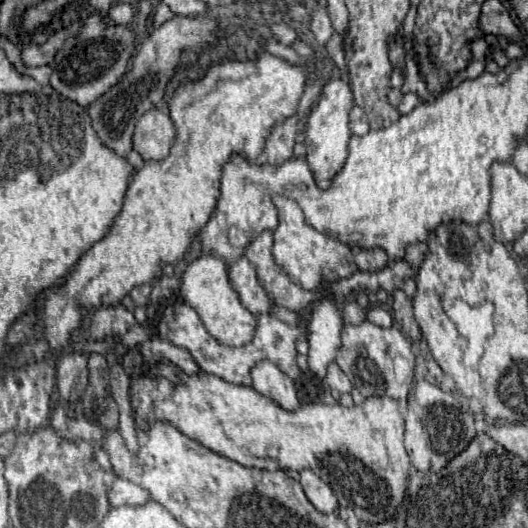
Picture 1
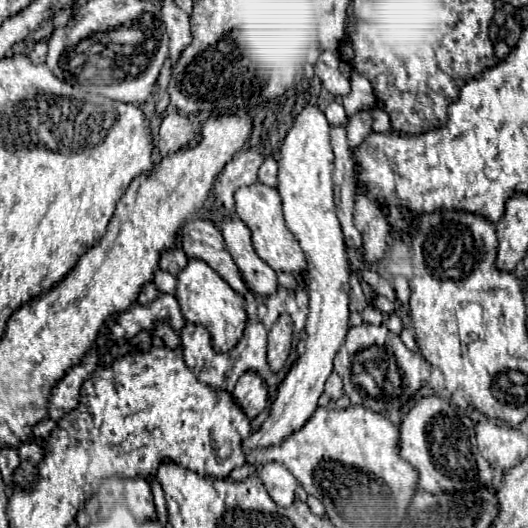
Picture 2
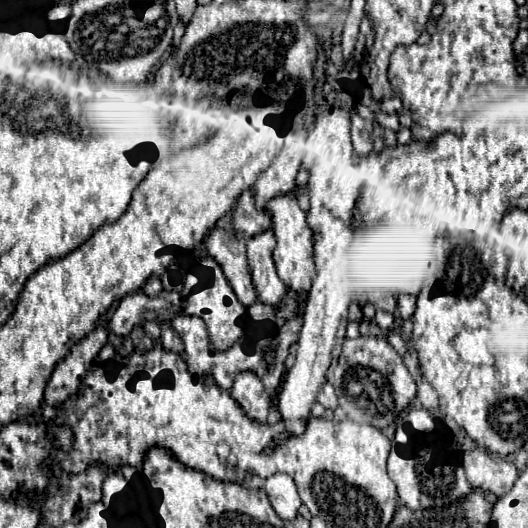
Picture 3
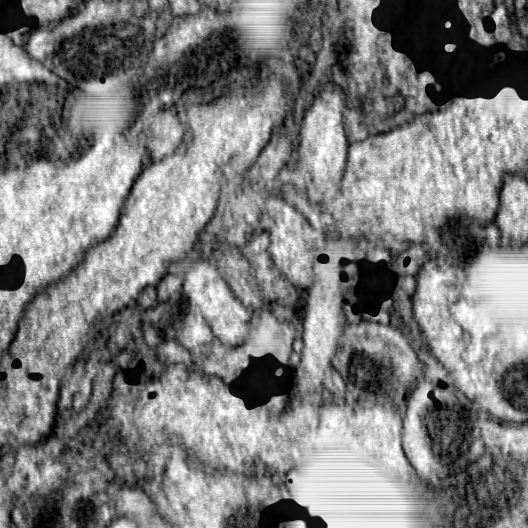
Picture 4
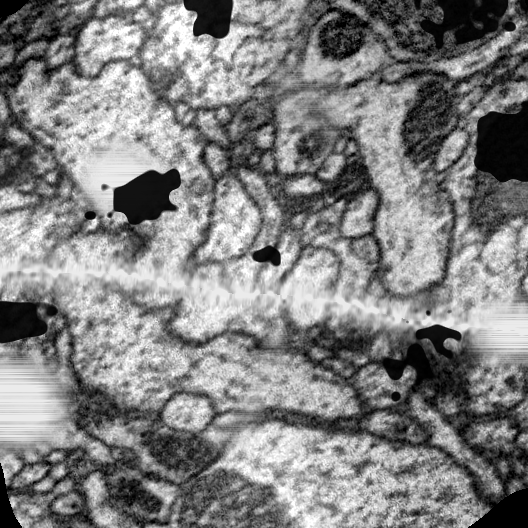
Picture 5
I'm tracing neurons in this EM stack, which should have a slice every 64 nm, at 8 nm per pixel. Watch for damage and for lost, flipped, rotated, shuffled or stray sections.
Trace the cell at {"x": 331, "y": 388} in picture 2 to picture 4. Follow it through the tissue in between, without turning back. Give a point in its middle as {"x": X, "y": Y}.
{"x": 333, "y": 381}

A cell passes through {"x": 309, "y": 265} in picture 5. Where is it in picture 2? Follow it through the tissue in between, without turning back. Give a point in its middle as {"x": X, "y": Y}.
{"x": 206, "y": 298}

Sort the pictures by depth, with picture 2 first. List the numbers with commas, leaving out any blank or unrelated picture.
2, 3, 4, 1, 5

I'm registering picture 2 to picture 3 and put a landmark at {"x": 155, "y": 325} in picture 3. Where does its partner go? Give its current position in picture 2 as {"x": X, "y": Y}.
{"x": 155, "y": 332}

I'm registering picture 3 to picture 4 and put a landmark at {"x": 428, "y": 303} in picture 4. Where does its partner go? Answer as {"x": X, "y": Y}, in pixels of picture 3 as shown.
{"x": 428, "y": 324}

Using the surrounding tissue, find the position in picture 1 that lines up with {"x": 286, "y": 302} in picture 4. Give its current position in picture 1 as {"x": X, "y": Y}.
{"x": 287, "y": 303}

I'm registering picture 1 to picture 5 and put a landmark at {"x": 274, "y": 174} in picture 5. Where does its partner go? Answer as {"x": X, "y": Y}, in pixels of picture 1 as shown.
{"x": 343, "y": 315}

